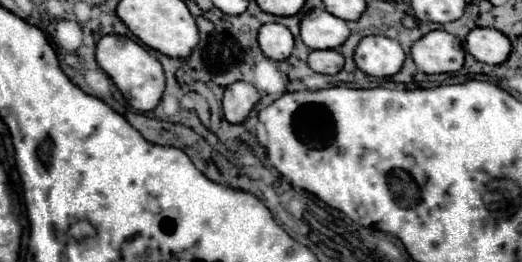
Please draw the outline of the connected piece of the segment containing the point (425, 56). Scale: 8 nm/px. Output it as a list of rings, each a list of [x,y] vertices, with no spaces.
[[[434,30],[412,46],[412,58],[416,66],[426,74],[456,72],[464,64],[462,42],[446,30]]]

